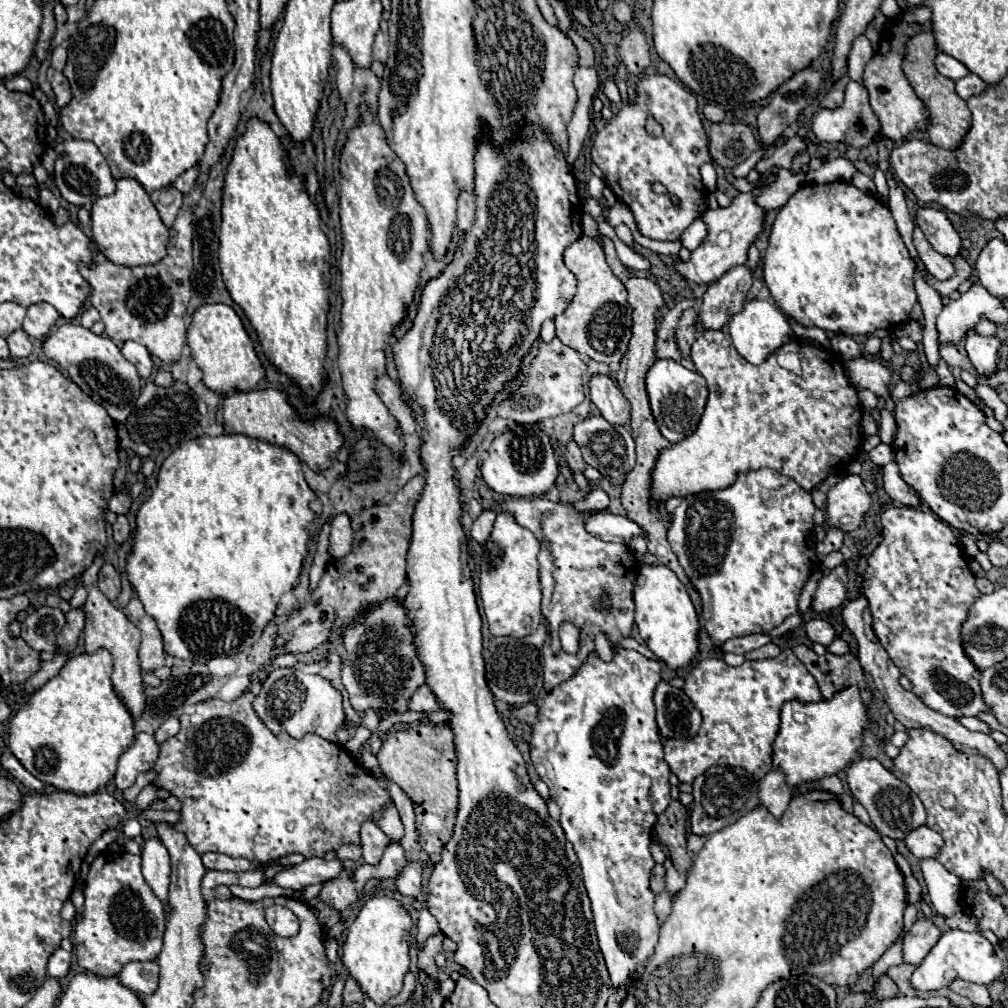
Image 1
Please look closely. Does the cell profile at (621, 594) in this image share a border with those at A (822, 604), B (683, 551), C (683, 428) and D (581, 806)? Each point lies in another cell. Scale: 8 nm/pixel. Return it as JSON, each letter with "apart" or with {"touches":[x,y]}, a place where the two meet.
{"A":"apart","B":"apart","C":"apart","D":{"touches":[569,678]}}

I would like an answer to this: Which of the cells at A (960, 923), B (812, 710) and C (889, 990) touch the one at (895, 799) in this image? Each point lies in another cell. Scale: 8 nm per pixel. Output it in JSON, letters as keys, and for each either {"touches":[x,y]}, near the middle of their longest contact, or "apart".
{"A":"apart","B":{"touches":[849,764]},"C":"apart"}

